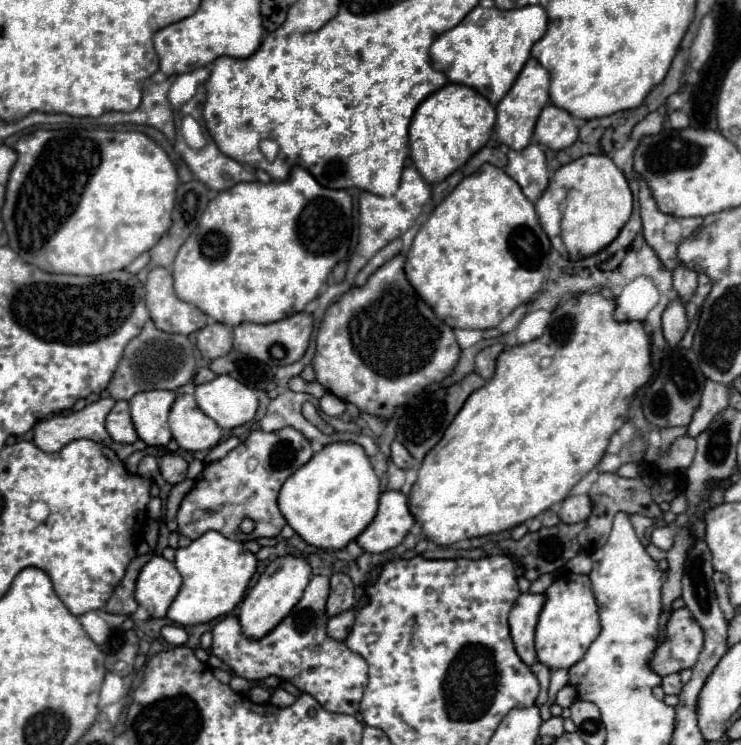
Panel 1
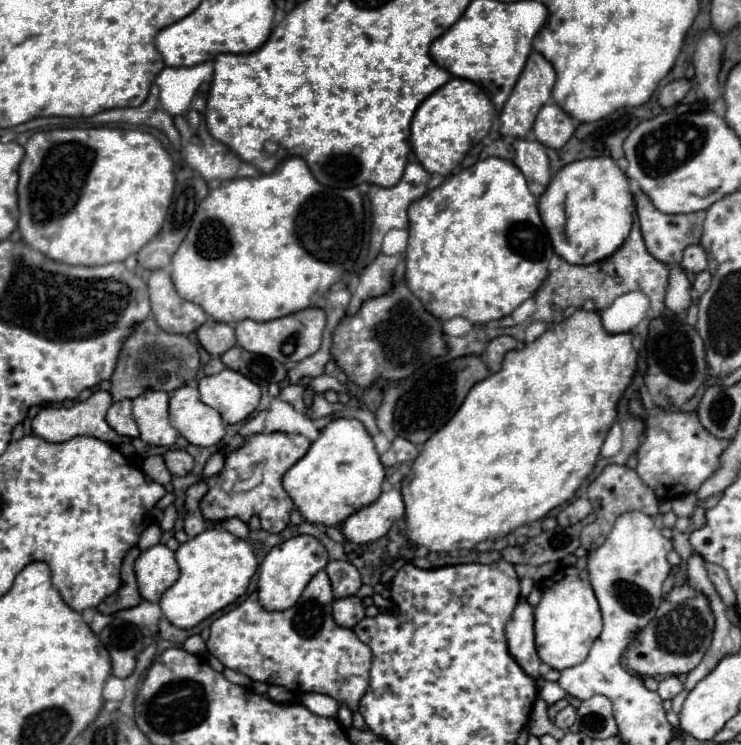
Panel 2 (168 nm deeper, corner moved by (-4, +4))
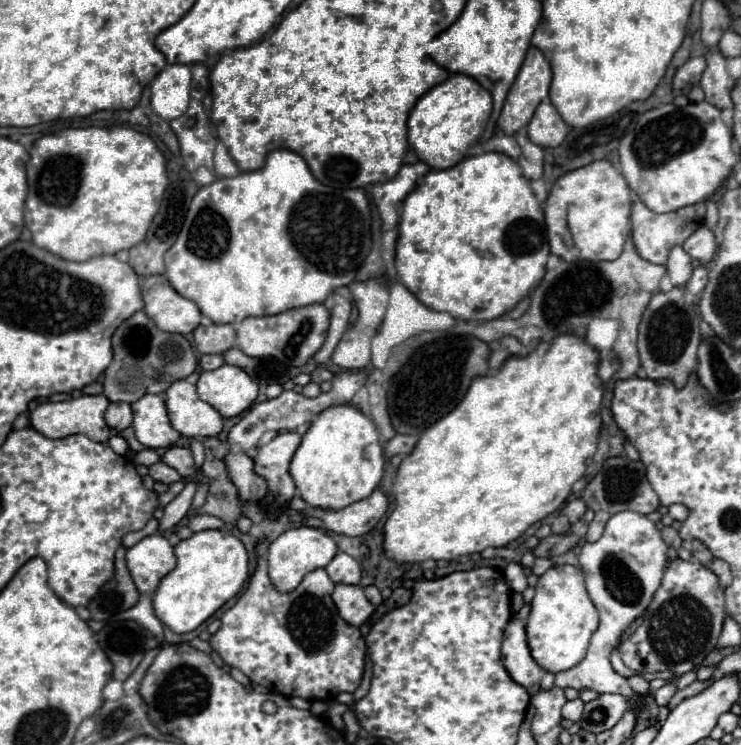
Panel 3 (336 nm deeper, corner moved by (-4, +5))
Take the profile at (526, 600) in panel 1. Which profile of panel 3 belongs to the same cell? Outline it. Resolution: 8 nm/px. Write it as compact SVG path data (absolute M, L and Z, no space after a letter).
M513 617L505 629L505 639L503 639L503 663L513 681L523 685L531 695L539 691L539 681L543 677L543 669L535 663L531 657L529 645L527 645L527 631L525 623L517 617Z

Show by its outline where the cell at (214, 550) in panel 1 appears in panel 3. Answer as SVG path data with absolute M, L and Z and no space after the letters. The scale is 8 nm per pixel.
M199 531L175 547L177 567L165 575L155 591L155 615L175 633L189 633L235 597L249 577L245 545L225 531Z

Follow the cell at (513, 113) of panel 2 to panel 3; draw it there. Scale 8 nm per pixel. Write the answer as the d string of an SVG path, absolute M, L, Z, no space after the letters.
M529 47L523 67L507 95L497 125L503 133L513 135L521 127L527 127L541 99L549 95L551 65L537 47Z

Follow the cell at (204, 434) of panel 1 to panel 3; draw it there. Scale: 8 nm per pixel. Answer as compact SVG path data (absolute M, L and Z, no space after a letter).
M181 379L165 393L165 405L171 425L185 437L217 437L223 429L223 417L199 399L195 385Z

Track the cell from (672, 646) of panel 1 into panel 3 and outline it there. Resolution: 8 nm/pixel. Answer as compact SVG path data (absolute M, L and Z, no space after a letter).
M671 561L657 589L647 613L628 627L621 642L611 655L613 669L628 678L642 674L647 680L660 678L672 680L701 665L711 649L717 645L717 637L725 617L725 595L713 571L701 563Z

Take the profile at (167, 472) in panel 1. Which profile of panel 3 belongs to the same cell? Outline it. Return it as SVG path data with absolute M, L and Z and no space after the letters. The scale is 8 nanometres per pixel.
M169 447L163 455L163 461L173 467L181 477L187 477L189 469L193 469L193 455L187 447Z

